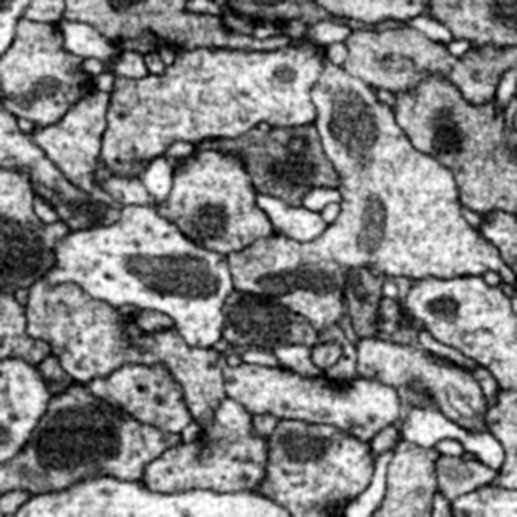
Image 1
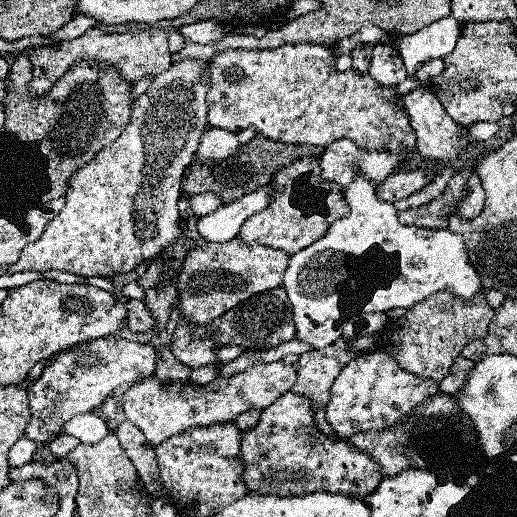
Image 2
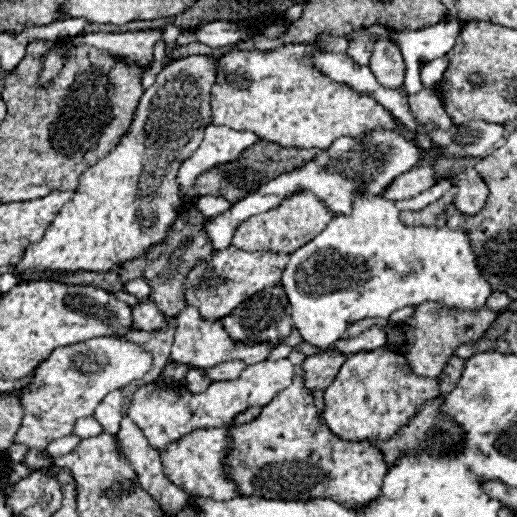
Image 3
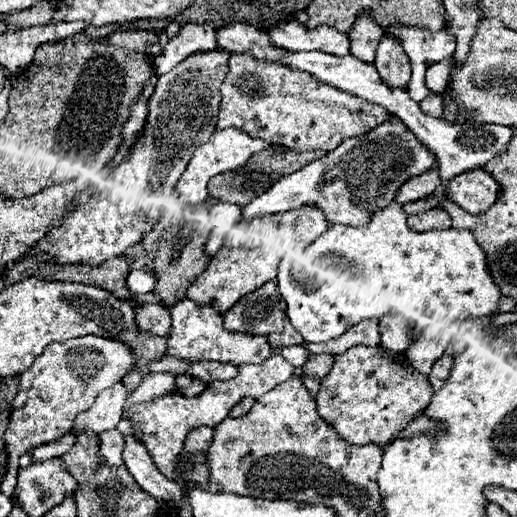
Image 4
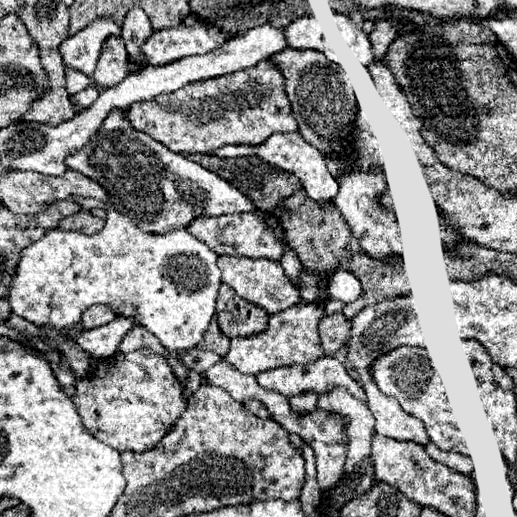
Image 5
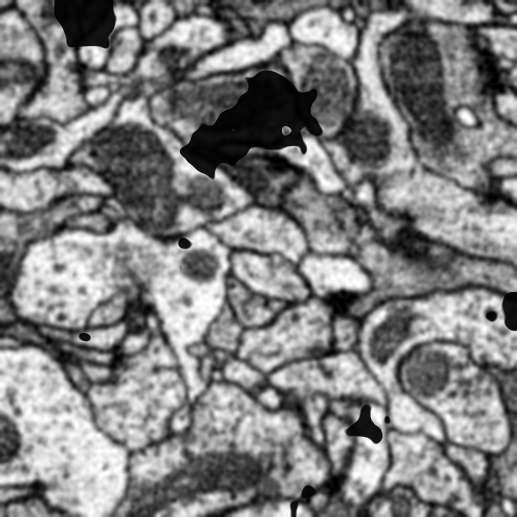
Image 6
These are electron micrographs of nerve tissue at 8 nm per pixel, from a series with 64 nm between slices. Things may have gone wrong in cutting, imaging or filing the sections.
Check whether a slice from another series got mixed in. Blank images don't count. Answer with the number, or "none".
none

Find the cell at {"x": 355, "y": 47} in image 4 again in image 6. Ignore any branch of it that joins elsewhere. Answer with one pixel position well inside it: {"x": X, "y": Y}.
{"x": 156, "y": 16}

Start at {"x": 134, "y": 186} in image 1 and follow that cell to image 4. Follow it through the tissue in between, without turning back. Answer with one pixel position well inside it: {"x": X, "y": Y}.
{"x": 417, "y": 188}

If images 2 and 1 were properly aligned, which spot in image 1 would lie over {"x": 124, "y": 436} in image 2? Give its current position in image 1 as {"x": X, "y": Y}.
{"x": 392, "y": 436}

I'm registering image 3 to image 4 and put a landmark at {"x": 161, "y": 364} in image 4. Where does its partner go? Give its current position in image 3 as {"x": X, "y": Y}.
{"x": 166, "y": 366}

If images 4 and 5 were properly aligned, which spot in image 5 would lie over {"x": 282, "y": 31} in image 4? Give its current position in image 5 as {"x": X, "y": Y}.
{"x": 217, "y": 36}

